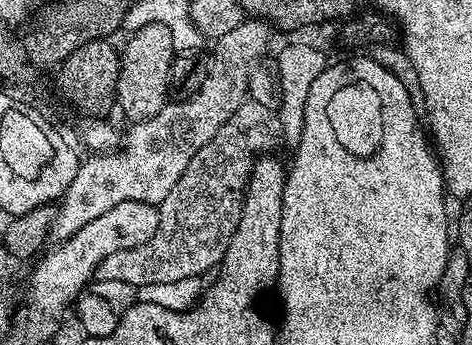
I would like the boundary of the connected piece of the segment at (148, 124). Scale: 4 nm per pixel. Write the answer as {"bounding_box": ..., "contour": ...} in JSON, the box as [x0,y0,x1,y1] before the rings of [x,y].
{"bounding_box":[50,17,271,243],"contour":[[[246,17],[237,27],[231,28],[231,32],[219,36],[212,43],[213,59],[208,59],[203,84],[191,97],[169,100],[161,111],[155,113],[155,116],[142,122],[132,123],[126,134],[124,131],[119,148],[112,152],[94,153],[89,156],[93,158],[87,159],[86,162],[84,159],[77,167],[75,180],[71,180],[67,192],[59,200],[55,220],[51,220],[50,239],[54,243],[67,241],[71,236],[75,236],[75,232],[79,232],[79,228],[91,224],[95,216],[103,216],[107,208],[115,208],[115,204],[146,202],[160,207],[161,202],[167,200],[167,192],[171,192],[171,188],[175,188],[175,183],[179,181],[179,176],[183,176],[187,164],[191,164],[191,156],[195,156],[195,152],[199,152],[199,148],[203,148],[203,144],[207,144],[207,140],[211,140],[211,136],[215,136],[219,128],[228,126],[234,121],[233,113],[240,108],[241,101],[244,103],[247,98],[249,69],[266,57],[269,30],[271,31],[270,23],[263,22],[260,18]]]}

